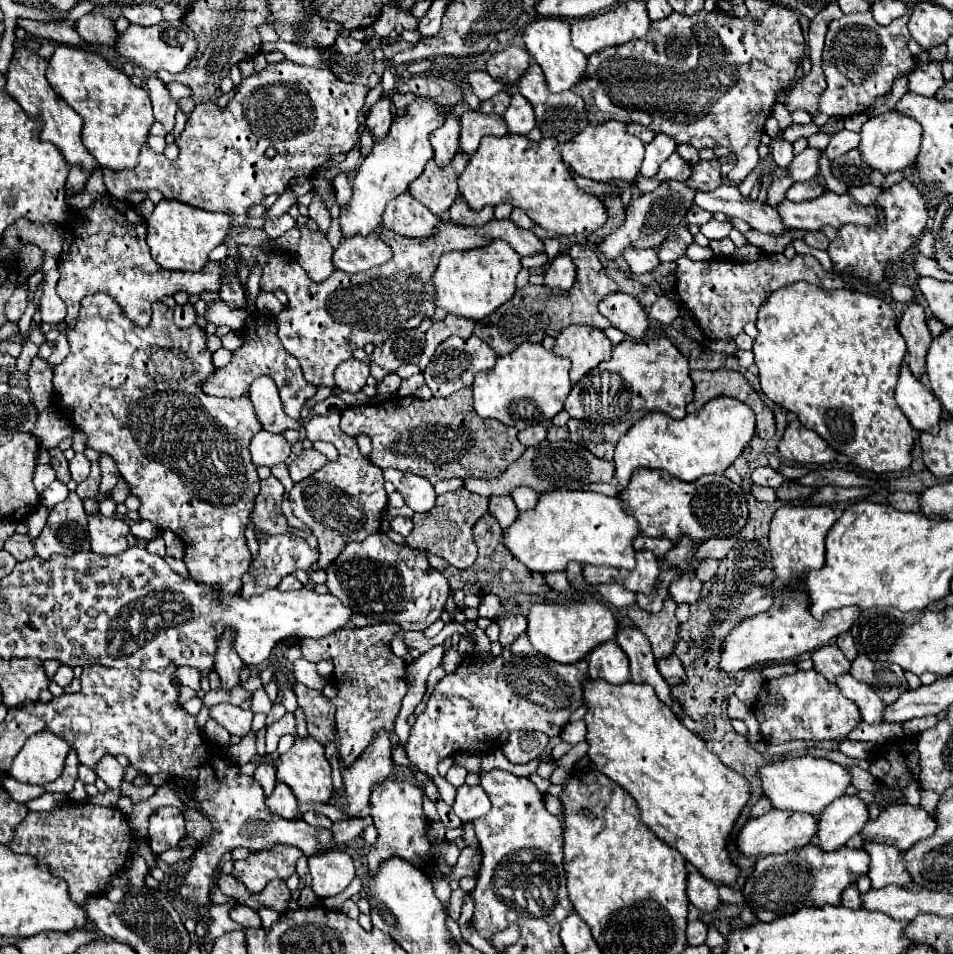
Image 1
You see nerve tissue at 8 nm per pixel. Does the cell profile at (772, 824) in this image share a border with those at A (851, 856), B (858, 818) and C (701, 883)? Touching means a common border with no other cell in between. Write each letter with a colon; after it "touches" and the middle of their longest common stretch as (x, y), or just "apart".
A: touches (785, 852)
B: touches (815, 831)
C: apart

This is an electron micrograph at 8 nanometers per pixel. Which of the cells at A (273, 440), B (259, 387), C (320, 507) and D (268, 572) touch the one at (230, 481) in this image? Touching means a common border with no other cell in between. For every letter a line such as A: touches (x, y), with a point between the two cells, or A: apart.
A: touches (249, 449)
B: touches (254, 411)
C: apart
D: touches (245, 573)

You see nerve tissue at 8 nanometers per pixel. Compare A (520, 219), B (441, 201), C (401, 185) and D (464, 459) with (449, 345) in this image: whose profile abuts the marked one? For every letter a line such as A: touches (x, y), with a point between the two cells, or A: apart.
A: apart
B: apart
C: apart
D: touches (452, 392)

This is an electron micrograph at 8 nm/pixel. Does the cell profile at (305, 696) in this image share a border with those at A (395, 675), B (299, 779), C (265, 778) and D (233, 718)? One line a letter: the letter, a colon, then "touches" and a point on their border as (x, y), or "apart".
A: touches (334, 714)
B: touches (316, 740)
C: apart
D: apart

